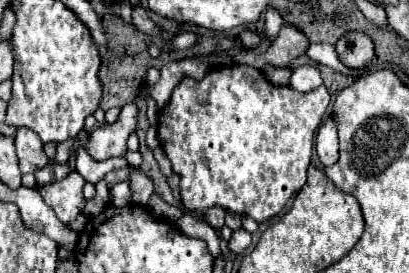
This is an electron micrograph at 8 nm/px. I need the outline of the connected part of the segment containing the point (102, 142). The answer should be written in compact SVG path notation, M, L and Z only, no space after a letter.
M131 102L123 106L121 116L115 124L95 128L89 134L89 142L85 146L87 154L97 162L103 162L113 156L121 156L127 150L125 146L127 136L135 130L135 126L137 126L137 106Z

